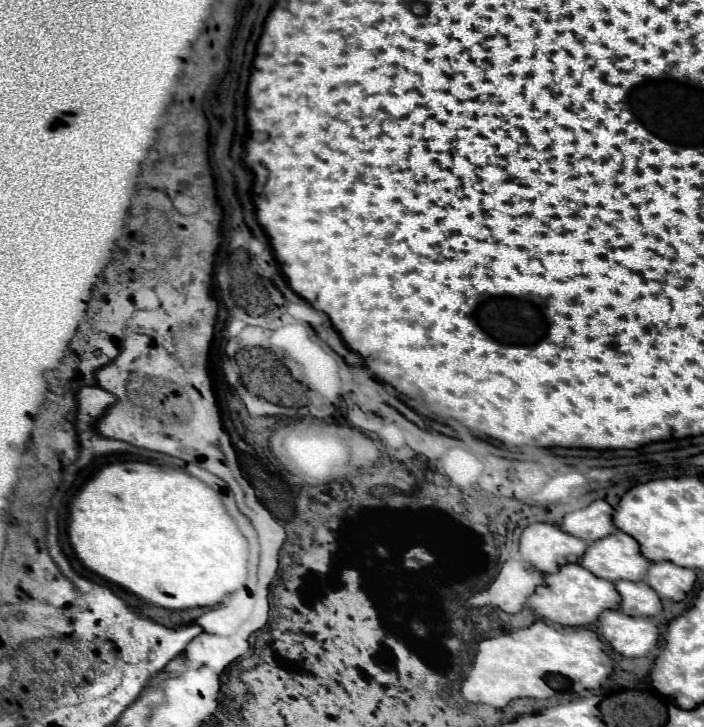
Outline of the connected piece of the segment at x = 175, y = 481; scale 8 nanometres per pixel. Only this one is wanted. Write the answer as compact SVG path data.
M138 460L104 466L72 498L68 538L76 558L88 570L168 610L216 606L246 582L248 542L226 514L222 500L204 482L170 466Z

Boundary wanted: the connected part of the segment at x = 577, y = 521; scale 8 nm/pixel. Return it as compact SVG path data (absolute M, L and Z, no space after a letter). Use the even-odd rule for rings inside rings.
M596 500L590 506L570 512L564 516L560 524L562 532L568 532L586 542L600 540L612 532L616 532L612 524L612 506L604 500Z

